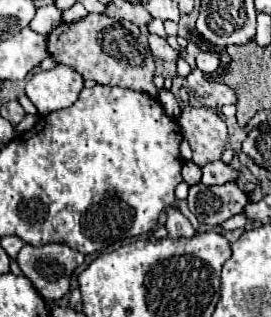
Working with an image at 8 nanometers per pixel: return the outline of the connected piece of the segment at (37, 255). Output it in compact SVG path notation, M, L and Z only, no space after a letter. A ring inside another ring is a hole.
M25 243L17 255L23 275L47 301L59 301L69 293L71 275L83 263L85 255L73 251L69 245L29 245Z

